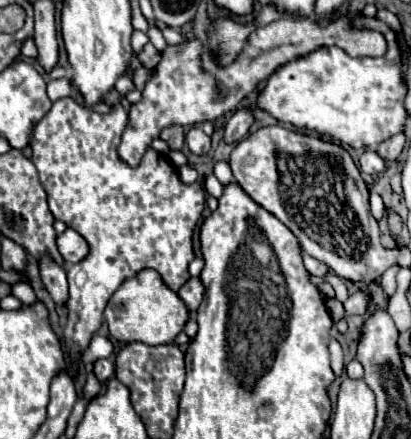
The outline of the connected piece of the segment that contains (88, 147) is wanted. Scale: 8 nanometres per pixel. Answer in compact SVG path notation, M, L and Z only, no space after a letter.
M115 90L107 94L107 102L115 106L111 114L97 114L91 108L83 108L73 98L61 98L53 104L49 114L33 128L31 148L33 148L33 164L39 172L39 180L47 192L49 210L69 228L77 230L89 244L89 254L83 262L67 266L69 280L69 320L63 330L63 348L67 356L67 374L71 378L79 376L81 352L87 350L93 334L99 330L103 322L103 310L111 294L121 286L123 280L135 276L143 268L155 268L161 278L167 282L171 290L179 290L191 276L189 264L195 258L193 250L193 232L197 222L205 210L205 190L201 182L185 184L181 182L177 168L157 150L147 148L141 162L137 166L129 166L119 158L117 148L121 142L121 134L129 126L129 116L119 102L111 102L111 98L119 98Z

